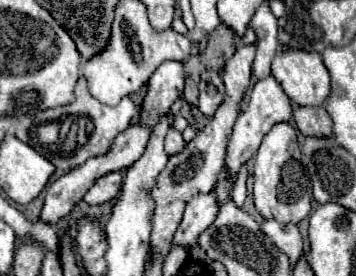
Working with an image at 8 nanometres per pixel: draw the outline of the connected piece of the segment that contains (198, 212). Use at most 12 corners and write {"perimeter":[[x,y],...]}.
{"perimeter":[[214,192],[192,198],[172,238],[182,248],[218,214]]}

